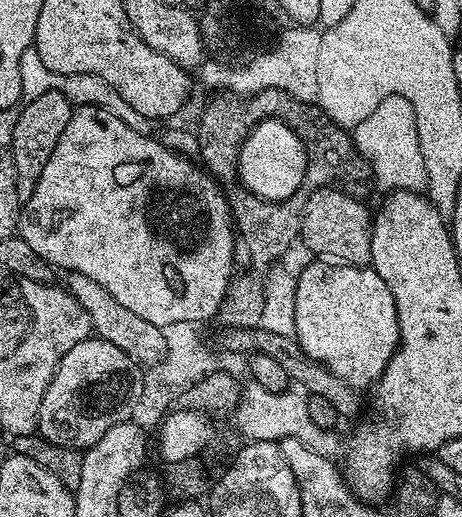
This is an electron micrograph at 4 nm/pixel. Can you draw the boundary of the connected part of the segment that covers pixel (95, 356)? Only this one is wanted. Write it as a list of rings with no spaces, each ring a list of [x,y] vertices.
[[[95,335],[74,343],[58,363],[46,395],[42,395],[42,407],[38,422],[39,436],[55,445],[65,445],[81,451],[89,449],[110,427],[129,420],[136,409],[136,400],[144,389],[140,378],[141,366],[118,351],[114,343],[106,343]]]

